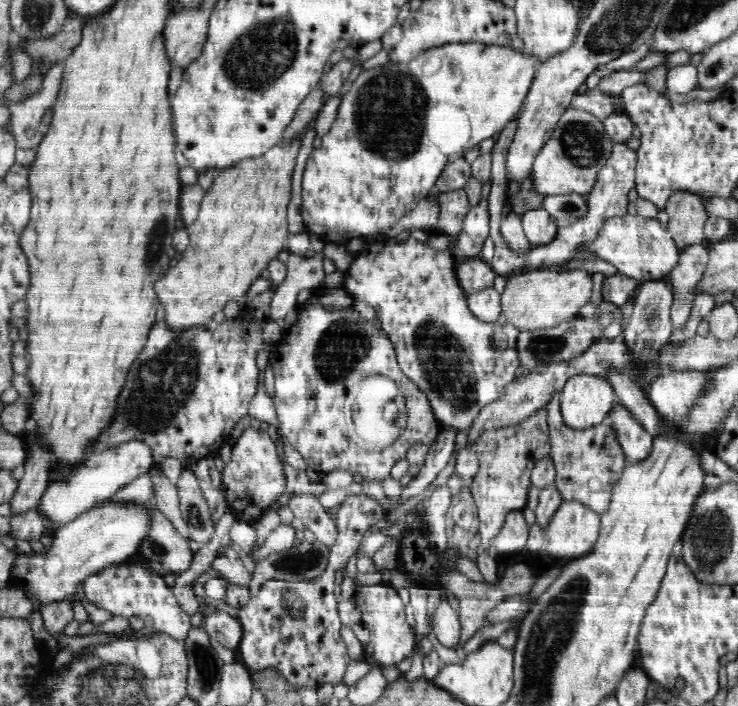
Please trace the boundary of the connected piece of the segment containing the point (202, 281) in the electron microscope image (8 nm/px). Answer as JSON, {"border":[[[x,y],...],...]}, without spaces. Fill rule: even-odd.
{"border":[[[302,132],[302,140],[298,138],[298,140],[290,142],[290,144],[282,144],[280,141],[279,144],[272,146],[272,148],[264,152],[262,156],[244,158],[238,164],[231,165],[230,168],[224,168],[222,171],[219,171],[218,176],[215,176],[214,182],[205,191],[194,224],[186,228],[189,234],[189,244],[186,251],[182,252],[182,260],[178,261],[176,266],[169,268],[169,271],[165,274],[166,278],[162,277],[156,282],[157,297],[162,308],[164,308],[164,320],[169,325],[169,328],[187,330],[195,324],[206,324],[206,322],[212,320],[212,316],[216,312],[224,310],[226,302],[230,302],[230,300],[243,301],[248,288],[260,278],[260,274],[262,274],[262,270],[267,268],[268,262],[277,259],[277,256],[286,250],[286,240],[289,234],[287,227],[287,206],[291,199],[291,180],[293,175],[293,172],[290,172],[290,170],[295,167],[297,156],[301,149],[300,142],[303,142],[303,134],[304,132]]]}

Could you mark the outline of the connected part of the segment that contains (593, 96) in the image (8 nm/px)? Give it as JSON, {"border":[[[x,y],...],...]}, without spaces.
{"border":[[[588,89],[584,94],[578,95],[577,91],[570,102],[572,108],[580,108],[582,111],[590,112],[590,115],[604,119],[613,114],[622,113],[622,97],[612,97],[611,94],[600,90]]]}

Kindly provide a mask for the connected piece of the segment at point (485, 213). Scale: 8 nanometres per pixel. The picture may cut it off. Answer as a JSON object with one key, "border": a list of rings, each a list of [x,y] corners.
{"border":[[[490,181],[483,184],[479,204],[472,207],[464,217],[456,244],[456,256],[478,257],[482,255],[484,240],[490,236],[488,194],[490,194]]]}

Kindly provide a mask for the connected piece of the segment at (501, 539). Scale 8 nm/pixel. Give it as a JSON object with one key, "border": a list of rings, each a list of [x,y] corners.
{"border":[[[510,510],[505,524],[496,538],[492,538],[493,552],[516,553],[525,548],[529,536],[529,527],[523,511]]]}

